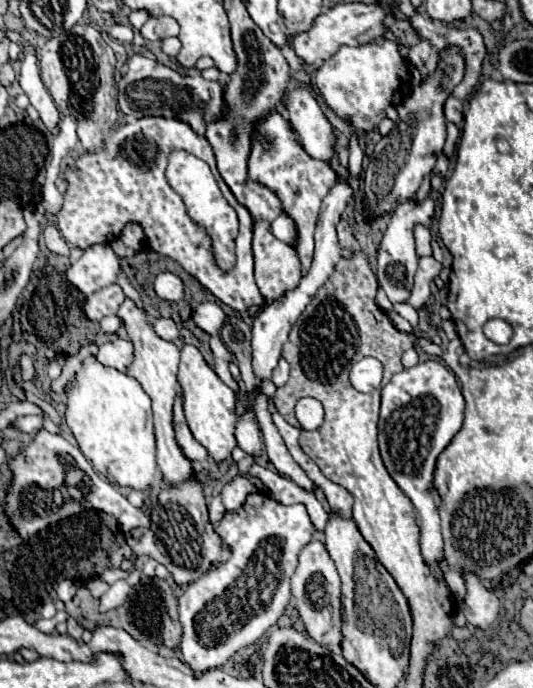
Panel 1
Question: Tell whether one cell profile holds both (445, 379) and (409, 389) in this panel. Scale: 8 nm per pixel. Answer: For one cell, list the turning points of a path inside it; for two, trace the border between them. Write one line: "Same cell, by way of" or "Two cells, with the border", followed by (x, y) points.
Same cell, by way of (433, 385)

